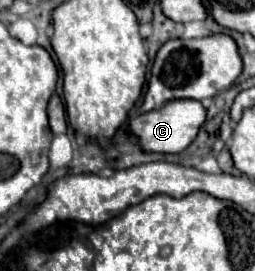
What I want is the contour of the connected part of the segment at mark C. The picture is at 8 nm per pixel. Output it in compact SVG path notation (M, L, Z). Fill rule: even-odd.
M180 98L180 100L166 102L158 110L150 110L150 112L144 112L140 116L134 116L130 120L130 130L140 138L140 144L146 152L178 154L190 146L190 142L196 138L200 126L204 124L204 120L206 120L206 108L202 102Z

